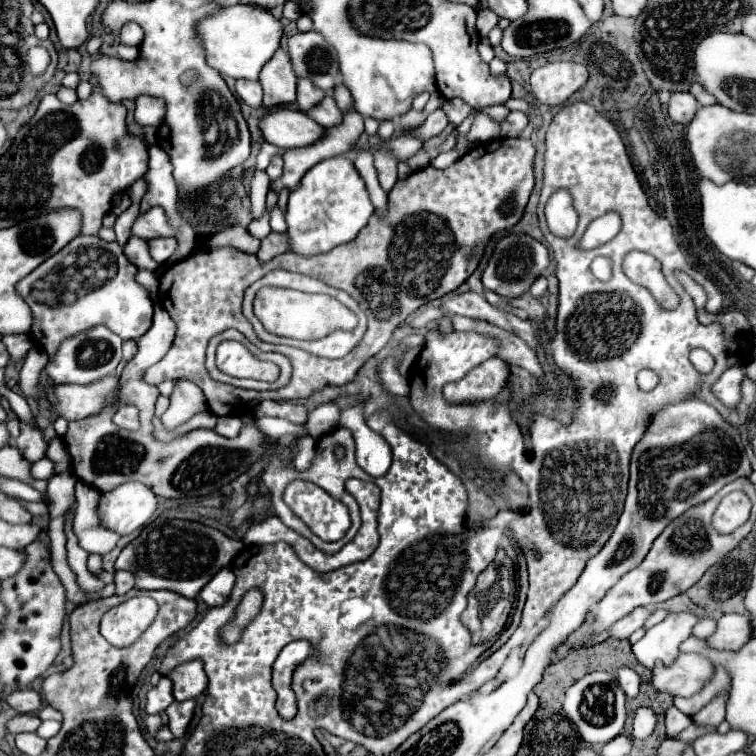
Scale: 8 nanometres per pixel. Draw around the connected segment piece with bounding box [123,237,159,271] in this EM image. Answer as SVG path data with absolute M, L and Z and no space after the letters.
M131 237L127 241L127 245L123 247L125 255L133 261L133 265L141 267L141 269L149 269L149 271L157 271L159 265L153 261L151 253L149 253L149 245L147 245L147 239L141 239L141 237Z

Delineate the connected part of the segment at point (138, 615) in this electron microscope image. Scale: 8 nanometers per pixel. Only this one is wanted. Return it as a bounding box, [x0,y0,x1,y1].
[101,596,158,647]

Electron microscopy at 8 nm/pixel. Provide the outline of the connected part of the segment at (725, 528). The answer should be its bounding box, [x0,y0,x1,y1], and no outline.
[713,493,751,533]

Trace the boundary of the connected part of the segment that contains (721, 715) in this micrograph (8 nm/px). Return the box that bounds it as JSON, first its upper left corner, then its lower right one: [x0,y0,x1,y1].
[693,693,729,725]

